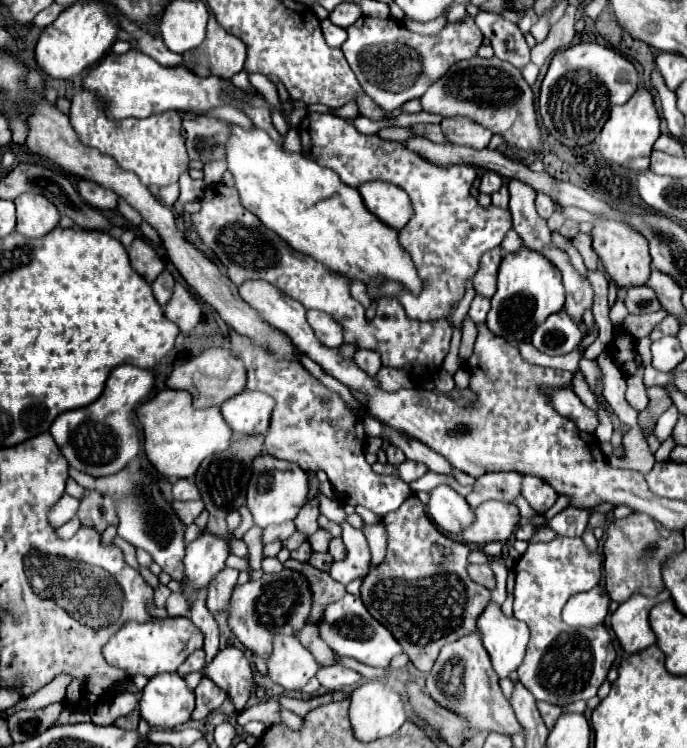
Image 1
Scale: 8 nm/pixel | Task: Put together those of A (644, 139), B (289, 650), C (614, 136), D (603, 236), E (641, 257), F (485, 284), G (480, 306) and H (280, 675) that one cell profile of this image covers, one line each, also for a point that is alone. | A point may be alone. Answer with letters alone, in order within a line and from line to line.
A C
B H
D E
F
G

